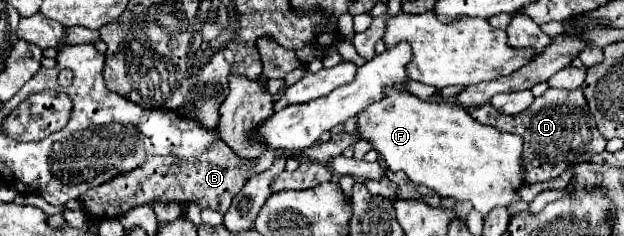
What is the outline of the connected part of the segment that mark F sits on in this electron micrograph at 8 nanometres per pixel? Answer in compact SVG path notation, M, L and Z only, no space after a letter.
M388 88L382 100L374 102L372 108L362 110L356 118L360 140L370 142L372 150L384 158L392 172L404 172L408 180L434 190L440 198L454 198L458 202L470 200L480 214L488 214L496 206L508 206L512 200L518 200L516 190L524 184L524 170L520 166L522 138L476 122L460 104L422 102L408 92Z

